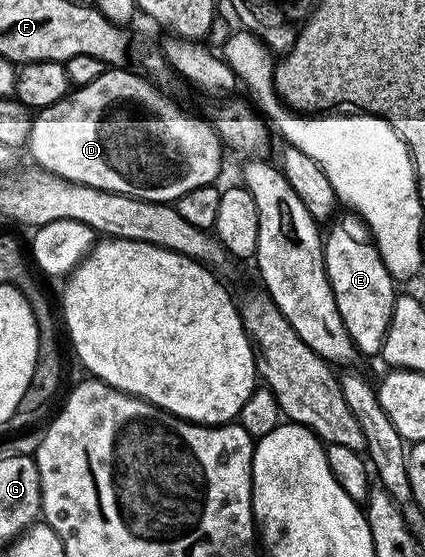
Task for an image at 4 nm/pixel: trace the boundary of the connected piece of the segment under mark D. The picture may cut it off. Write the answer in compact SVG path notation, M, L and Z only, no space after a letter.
M104 69L93 84L72 89L57 104L38 111L31 119L31 131L25 143L25 150L35 161L32 163L56 178L150 202L173 204L185 192L193 192L193 188L216 185L223 170L225 147L214 127L182 110L166 89L129 69Z

